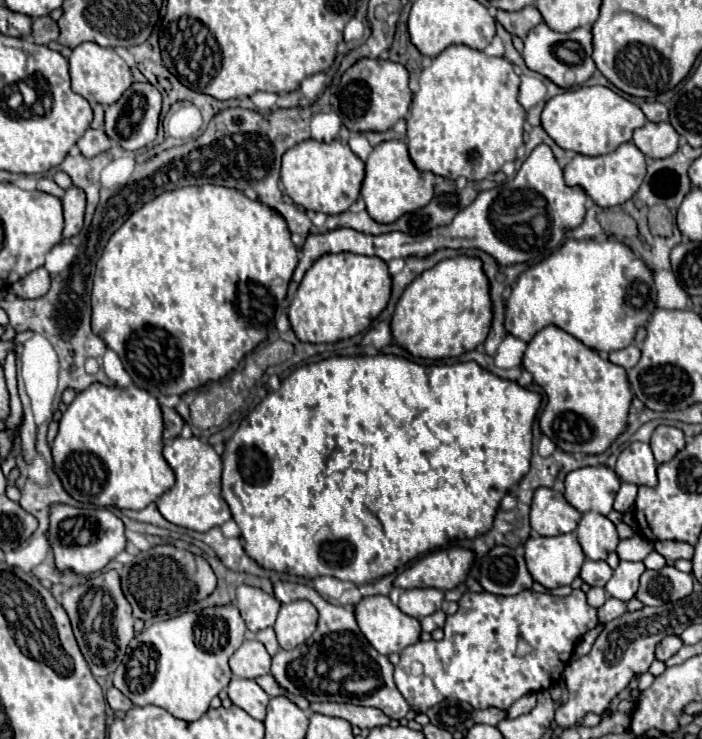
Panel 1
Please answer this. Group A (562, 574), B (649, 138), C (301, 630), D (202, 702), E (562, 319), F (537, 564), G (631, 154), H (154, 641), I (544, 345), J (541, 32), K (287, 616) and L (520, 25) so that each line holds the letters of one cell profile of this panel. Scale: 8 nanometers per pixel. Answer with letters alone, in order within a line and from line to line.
A F
B
C K
D H
E
G
I
J
L

